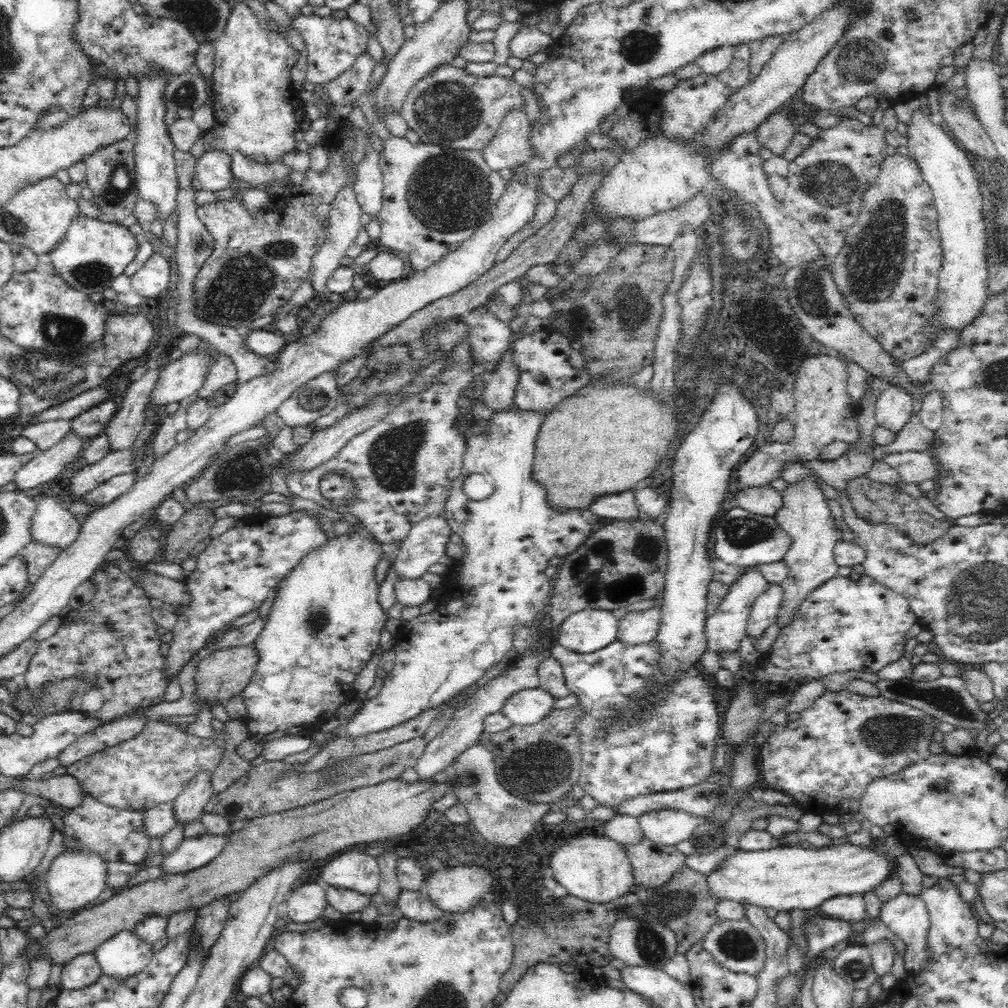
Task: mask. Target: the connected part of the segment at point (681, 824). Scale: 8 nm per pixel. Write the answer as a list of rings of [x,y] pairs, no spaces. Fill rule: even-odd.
[[[652,810],[637,818],[643,837],[652,842],[676,846],[688,842],[692,832],[702,820],[684,810]]]

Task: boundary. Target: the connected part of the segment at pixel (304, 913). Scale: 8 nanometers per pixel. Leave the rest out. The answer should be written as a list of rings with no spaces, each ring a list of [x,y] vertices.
[[[312,882],[293,890],[284,902],[283,911],[293,922],[314,922],[320,919],[326,905],[325,891]]]

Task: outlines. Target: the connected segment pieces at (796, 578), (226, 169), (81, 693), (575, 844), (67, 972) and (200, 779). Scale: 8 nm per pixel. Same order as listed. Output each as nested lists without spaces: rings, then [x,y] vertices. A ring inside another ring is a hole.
[[[812,470],[808,478],[804,476],[798,482],[788,483],[780,492],[782,502],[773,516],[780,529],[790,537],[790,548],[783,558],[789,566],[789,575],[788,579],[781,583],[784,598],[777,614],[781,628],[790,622],[800,601],[819,585],[837,576],[839,566],[836,564],[833,550],[840,540],[840,531],[827,503],[830,497],[823,493],[819,480],[819,475]]]
[[[212,149],[204,152],[198,159],[195,172],[205,190],[216,192],[232,185],[231,155],[223,150]]]
[[[104,560],[94,574],[89,578],[95,586],[95,596],[86,604],[82,604],[67,615],[63,616],[63,623],[57,632],[38,643],[38,648],[29,662],[27,672],[22,680],[33,696],[40,694],[40,688],[46,682],[56,682],[56,678],[68,678],[81,674],[85,683],[78,688],[69,702],[69,710],[86,712],[109,722],[119,718],[130,710],[157,705],[164,701],[170,679],[167,678],[167,655],[160,653],[162,640],[156,631],[157,624],[151,617],[152,605],[148,595],[129,577],[129,573],[122,571],[114,561]]]
[[[603,836],[571,837],[549,858],[550,874],[568,891],[568,895],[585,902],[606,903],[629,893],[635,886],[630,861],[619,842]]]
[[[84,953],[64,964],[59,986],[64,990],[78,990],[96,982],[100,975],[102,969],[94,953]]]
[[[213,772],[196,774],[196,778],[192,780],[191,785],[174,801],[171,801],[177,823],[183,823],[186,826],[197,821],[204,814],[206,803],[213,796],[212,774]]]

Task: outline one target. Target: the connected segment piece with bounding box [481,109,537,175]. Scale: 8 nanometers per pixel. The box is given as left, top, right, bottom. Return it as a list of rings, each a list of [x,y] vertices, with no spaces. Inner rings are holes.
[[[511,110],[504,117],[493,140],[481,150],[486,164],[492,170],[507,175],[514,166],[523,165],[537,157],[530,133],[531,126],[526,112]]]

